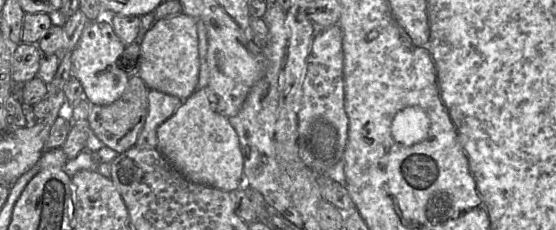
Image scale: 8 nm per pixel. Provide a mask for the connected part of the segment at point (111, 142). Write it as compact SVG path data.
M135 75L130 77L128 85L119 99L108 105L91 105L88 116L89 127L104 146L113 149L118 154L136 146L148 115L149 90L143 79Z

